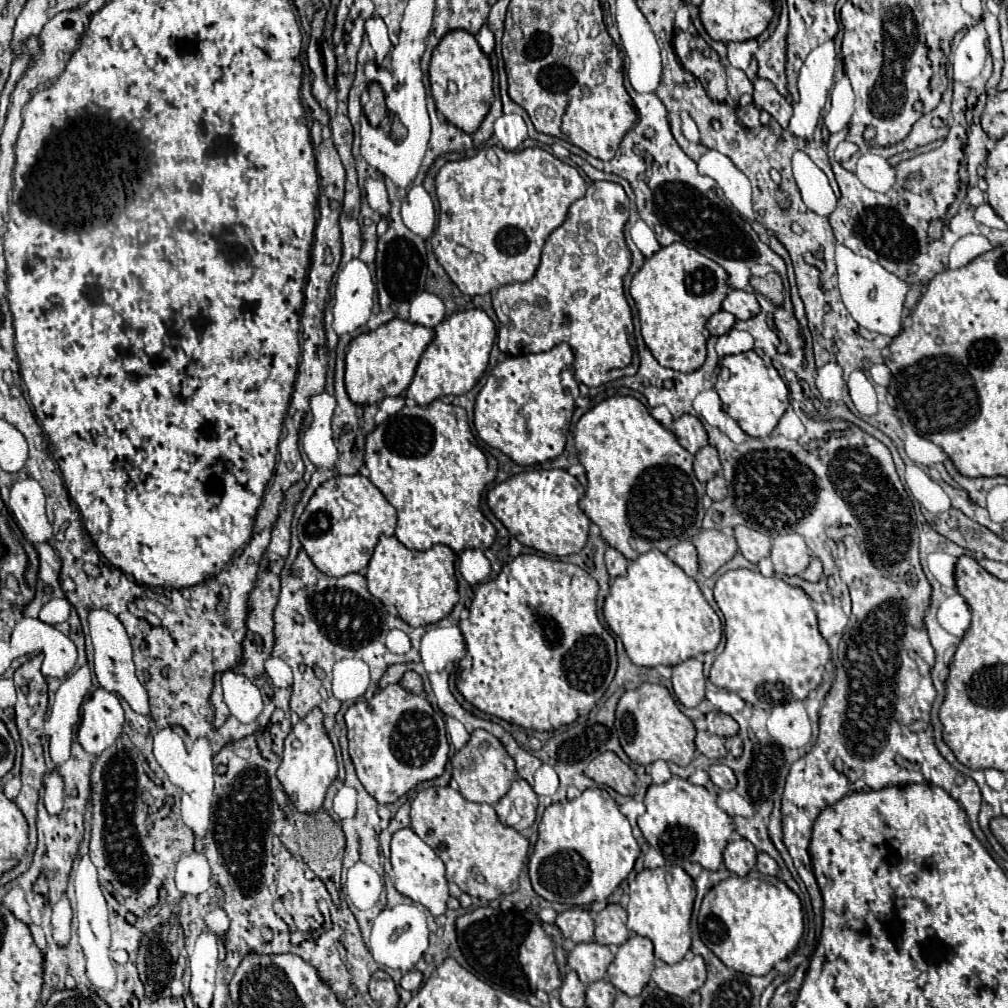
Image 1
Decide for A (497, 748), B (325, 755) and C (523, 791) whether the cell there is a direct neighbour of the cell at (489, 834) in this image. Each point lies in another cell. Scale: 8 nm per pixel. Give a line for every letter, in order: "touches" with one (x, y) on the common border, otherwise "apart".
A: touches (471, 800)
B: apart
C: touches (497, 815)

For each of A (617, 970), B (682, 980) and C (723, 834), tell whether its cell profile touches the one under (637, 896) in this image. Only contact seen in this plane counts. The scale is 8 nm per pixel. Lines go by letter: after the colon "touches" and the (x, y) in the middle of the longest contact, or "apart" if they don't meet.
A: touches (650, 940)
B: touches (670, 964)
C: touches (674, 863)

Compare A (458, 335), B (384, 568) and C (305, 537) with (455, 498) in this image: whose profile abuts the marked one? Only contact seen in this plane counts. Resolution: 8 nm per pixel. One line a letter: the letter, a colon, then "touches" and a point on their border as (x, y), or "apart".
A: touches (424, 406)
B: touches (427, 548)
C: touches (388, 502)

